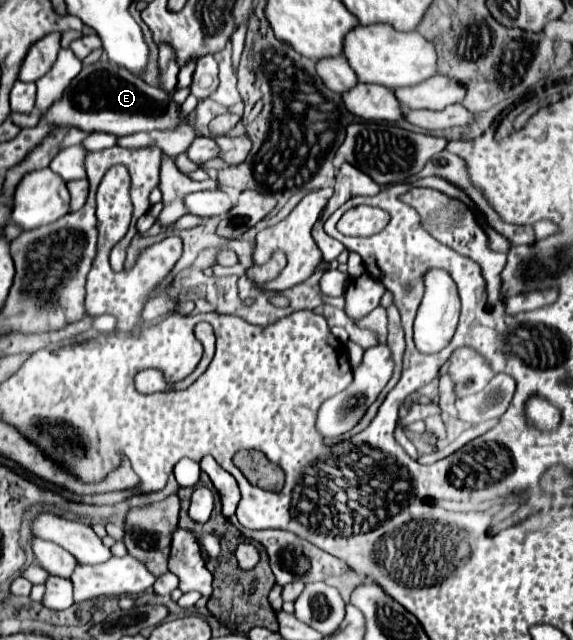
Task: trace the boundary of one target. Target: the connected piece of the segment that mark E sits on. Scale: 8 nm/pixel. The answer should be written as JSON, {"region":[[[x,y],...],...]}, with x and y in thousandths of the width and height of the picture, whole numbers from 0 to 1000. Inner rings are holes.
{"region":[[[169,95],[145,105],[124,127],[120,139],[113,139],[110,152],[75,177],[75,186],[86,195],[127,195],[155,208],[194,208],[201,214],[218,214],[243,205],[305,202],[305,195],[319,192],[316,164],[305,161],[302,148],[277,136],[257,133],[246,120],[232,120],[232,114],[194,102],[190,95]]]}

